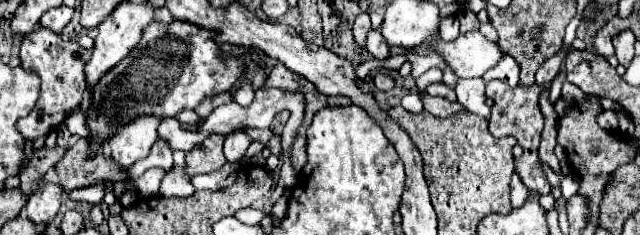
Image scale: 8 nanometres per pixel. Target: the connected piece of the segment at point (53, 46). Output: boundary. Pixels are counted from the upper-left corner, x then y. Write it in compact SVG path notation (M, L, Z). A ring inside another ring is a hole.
M39 28L35 32L29 32L23 36L21 44L21 66L27 70L33 70L41 78L41 96L31 110L27 118L21 118L17 124L17 130L27 138L27 140L37 140L39 136L49 134L53 128L57 128L63 120L69 116L69 108L75 108L85 90L85 72L83 66L89 60L91 50L85 50L73 40L63 40L59 34L49 32L49 28Z

